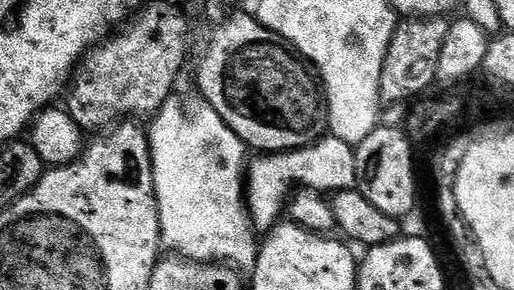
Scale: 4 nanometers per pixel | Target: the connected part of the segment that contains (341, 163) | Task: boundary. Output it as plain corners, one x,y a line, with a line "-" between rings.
331,135
324,136
322,140
315,141
305,149
290,149
257,158
246,169
248,213
252,216
252,225
257,231
267,231
281,224
286,206
297,187
325,195
357,188
356,150
353,146
342,143
342,139

